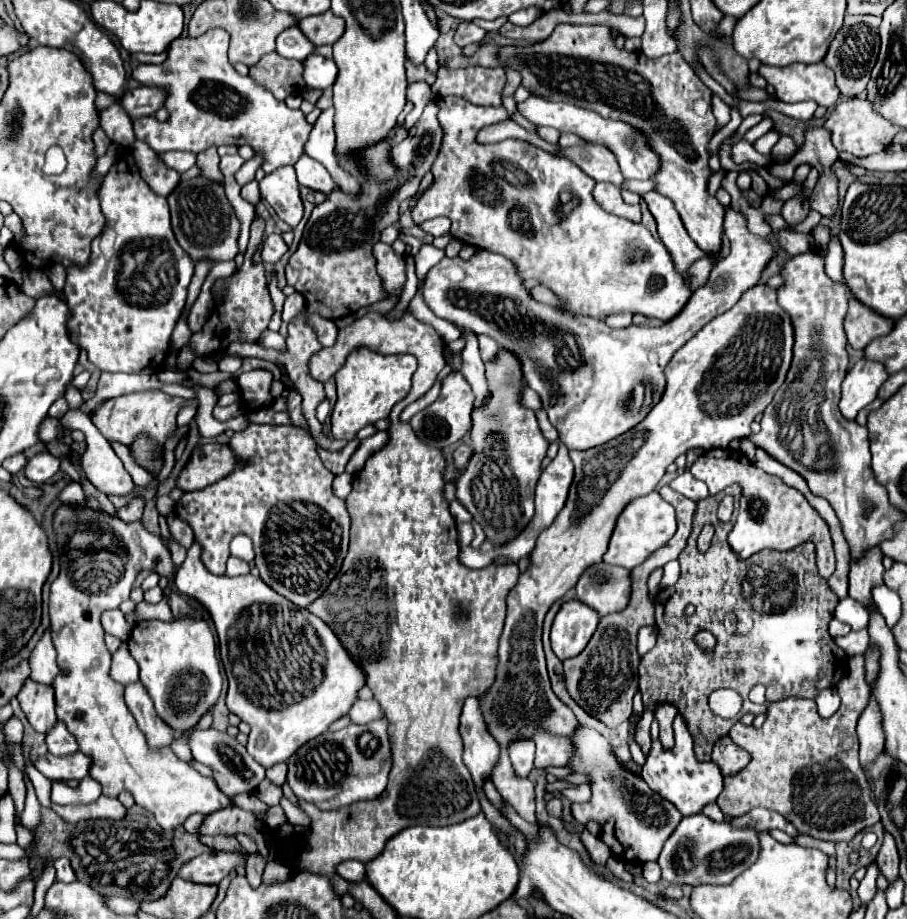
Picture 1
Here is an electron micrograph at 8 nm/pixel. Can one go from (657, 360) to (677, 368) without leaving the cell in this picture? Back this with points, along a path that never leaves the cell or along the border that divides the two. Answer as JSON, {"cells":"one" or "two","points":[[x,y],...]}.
{"cells":"two","points":[[658,403],[664,396],[665,386],[667,386],[665,370],[668,363],[672,360],[674,353],[697,334]]}

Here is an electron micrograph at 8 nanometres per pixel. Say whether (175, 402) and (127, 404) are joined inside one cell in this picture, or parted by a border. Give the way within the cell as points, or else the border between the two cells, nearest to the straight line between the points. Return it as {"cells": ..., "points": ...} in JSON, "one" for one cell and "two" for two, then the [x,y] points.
{"cells":"one","points":[[151,403]]}

